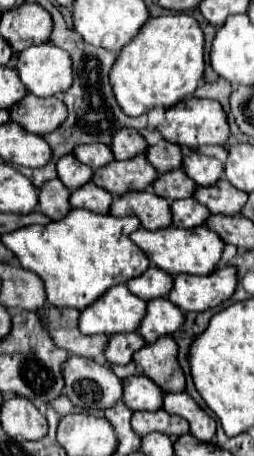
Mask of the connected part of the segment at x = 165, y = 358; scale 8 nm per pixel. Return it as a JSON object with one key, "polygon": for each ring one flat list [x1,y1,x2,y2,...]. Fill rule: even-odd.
{"polygon":[[159,337,153,345,137,351,133,361,153,379,165,393,185,391,185,375,177,359,177,343,173,337]]}

